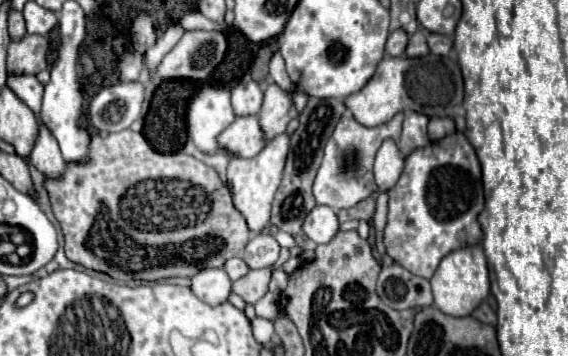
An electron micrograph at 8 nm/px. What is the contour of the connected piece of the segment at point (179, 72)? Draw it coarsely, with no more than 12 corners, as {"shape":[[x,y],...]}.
{"shape":[[185,32],[155,68],[159,80],[207,80],[223,32]]}

